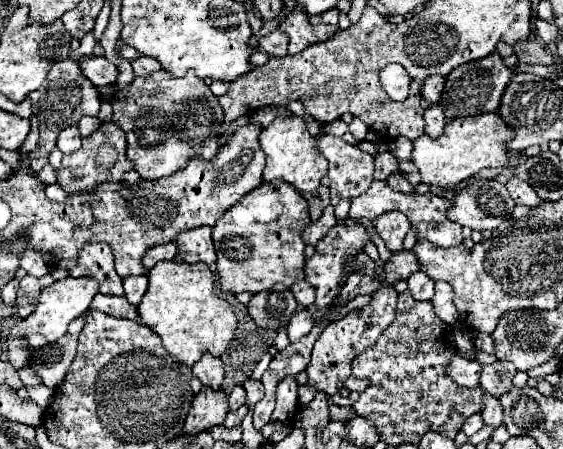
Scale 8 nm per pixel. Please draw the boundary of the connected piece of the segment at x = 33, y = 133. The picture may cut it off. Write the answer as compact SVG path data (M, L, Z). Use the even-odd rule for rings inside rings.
M32 116L32 118L30 118L30 132L28 132L24 144L18 148L18 152L20 152L20 154L32 152L32 150L36 148L36 144L38 144L38 120L36 120L36 116Z

